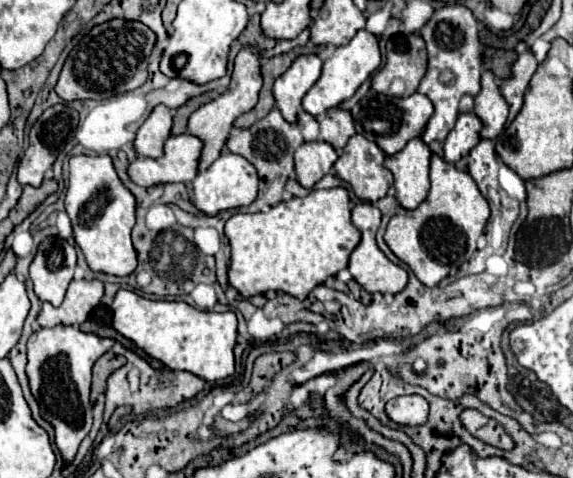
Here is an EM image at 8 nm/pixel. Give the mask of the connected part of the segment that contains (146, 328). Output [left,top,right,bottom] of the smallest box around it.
[111,289,237,381]

